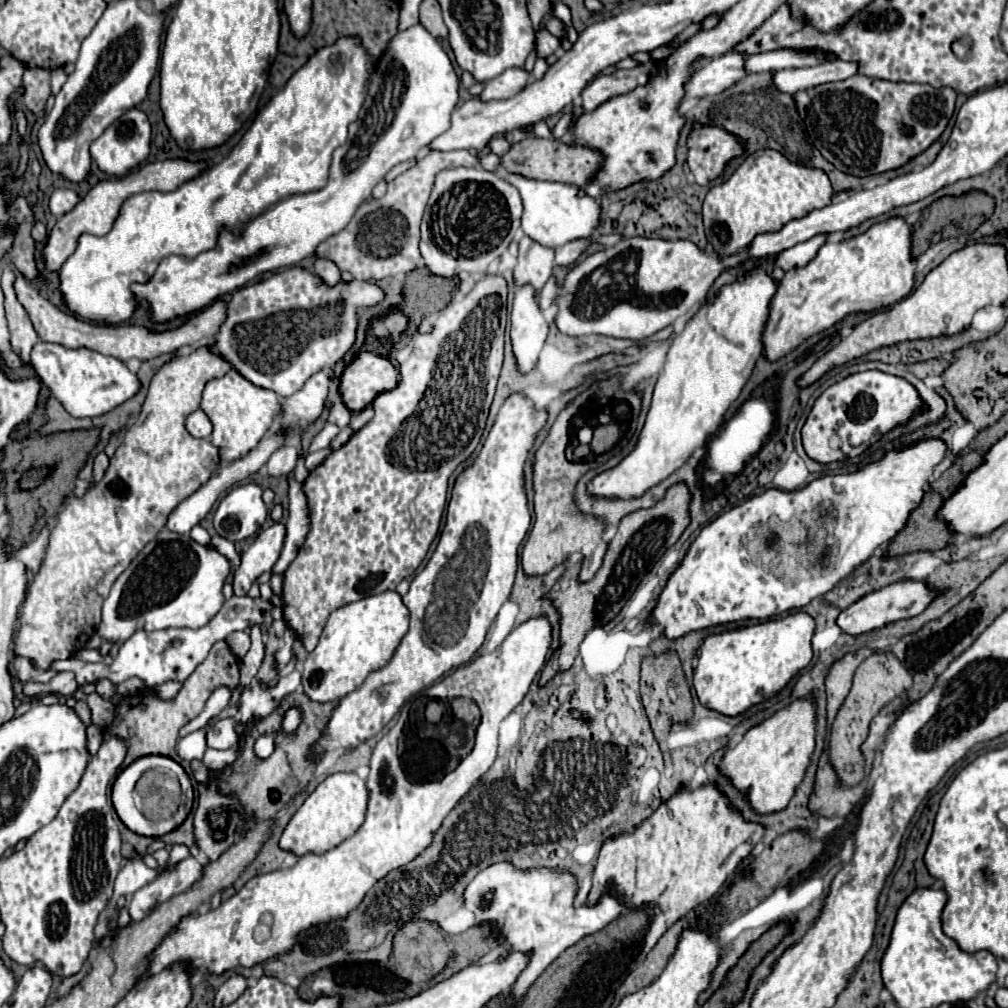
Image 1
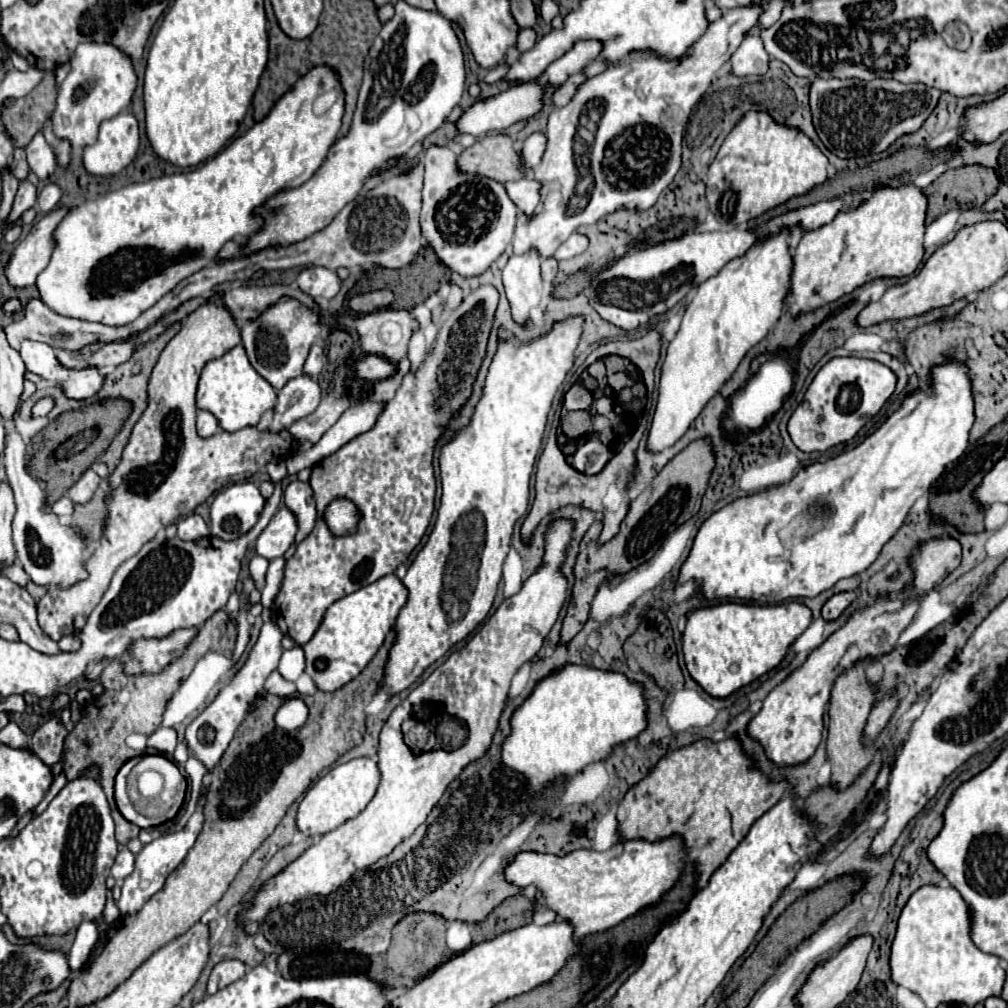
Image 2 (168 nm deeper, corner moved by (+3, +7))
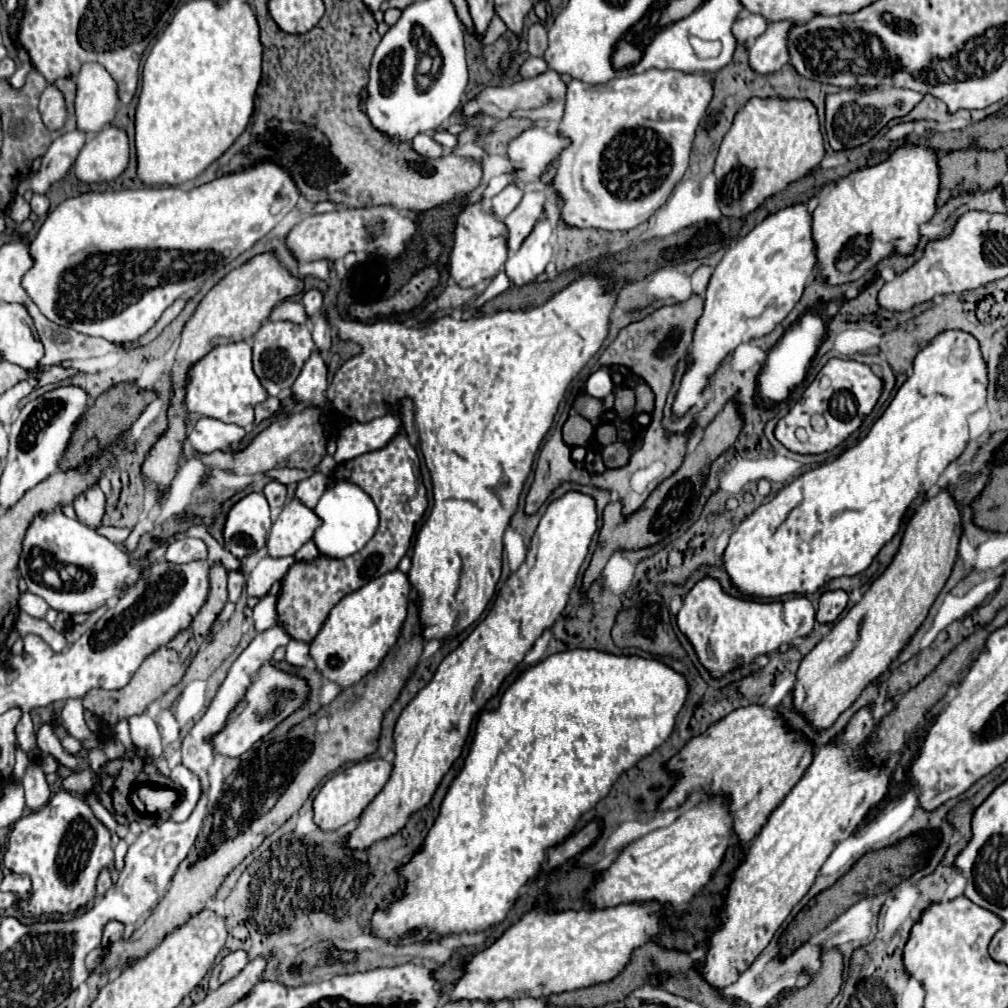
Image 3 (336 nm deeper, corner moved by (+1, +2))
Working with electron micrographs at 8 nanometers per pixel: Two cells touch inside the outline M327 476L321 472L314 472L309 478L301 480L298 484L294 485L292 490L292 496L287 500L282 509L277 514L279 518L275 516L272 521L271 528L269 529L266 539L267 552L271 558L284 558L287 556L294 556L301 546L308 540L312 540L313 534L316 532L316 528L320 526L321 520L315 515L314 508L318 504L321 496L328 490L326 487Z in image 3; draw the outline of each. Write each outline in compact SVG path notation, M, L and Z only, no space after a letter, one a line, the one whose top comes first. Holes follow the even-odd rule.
M315 471L309 478L305 478L294 485L293 489L297 490L295 492L292 490L292 496L300 500L307 508L314 509L318 504L318 500L325 493L325 490L328 490L326 487L327 479L325 474Z
M291 496L282 506L272 521L266 539L267 552L271 558L294 556L301 546L312 540L321 520L314 509L303 505L296 497Z

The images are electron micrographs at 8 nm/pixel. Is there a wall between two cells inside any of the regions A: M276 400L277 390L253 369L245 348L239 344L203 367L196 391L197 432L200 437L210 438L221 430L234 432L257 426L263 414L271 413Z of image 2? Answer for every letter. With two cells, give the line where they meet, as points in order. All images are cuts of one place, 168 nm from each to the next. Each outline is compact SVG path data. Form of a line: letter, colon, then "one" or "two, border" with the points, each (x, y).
A: two, border (198, 410), (208, 410), (218, 421), (221, 429)

